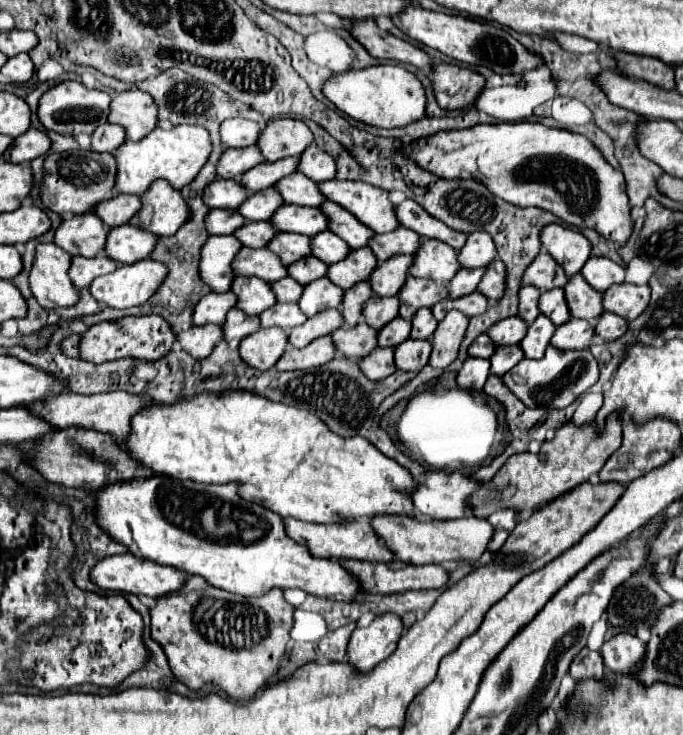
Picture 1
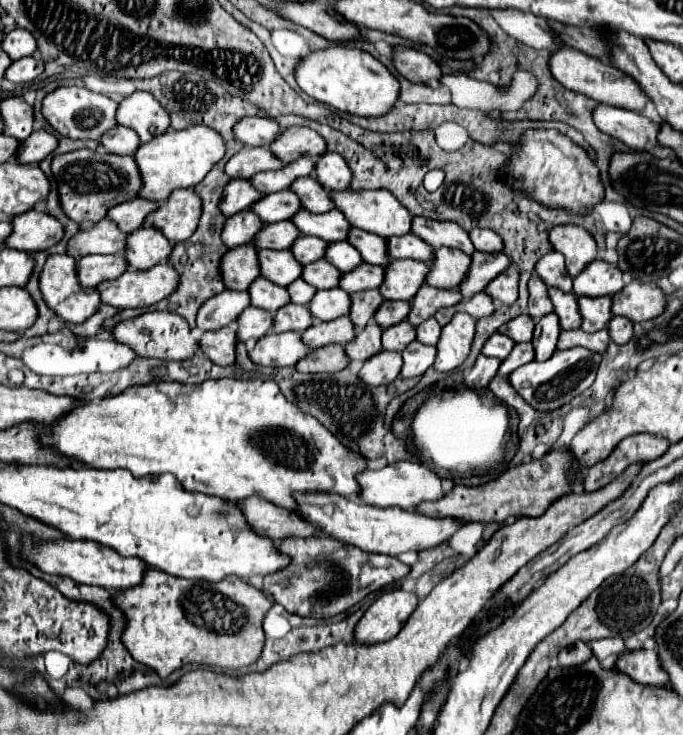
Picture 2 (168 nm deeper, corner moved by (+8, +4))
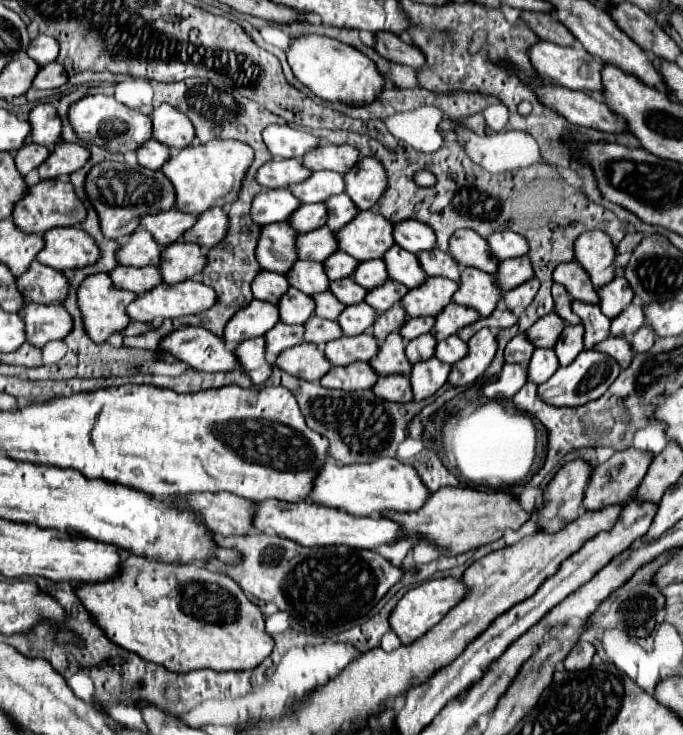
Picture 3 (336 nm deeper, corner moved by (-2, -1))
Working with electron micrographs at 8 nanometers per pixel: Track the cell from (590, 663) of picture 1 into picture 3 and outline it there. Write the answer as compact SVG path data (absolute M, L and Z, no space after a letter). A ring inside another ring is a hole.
M578 641L574 645L574 649L570 651L570 655L564 659L564 667L568 671L586 669L586 667L590 667L592 657L594 657L594 645L592 643L586 643L586 641Z

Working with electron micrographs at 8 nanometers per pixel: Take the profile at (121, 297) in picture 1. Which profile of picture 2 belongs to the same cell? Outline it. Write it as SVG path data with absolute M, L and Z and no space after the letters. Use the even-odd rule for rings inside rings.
M162 262L152 270L126 270L120 278L112 282L102 282L98 286L104 304L116 308L146 308L164 298L168 298L178 288L180 276L168 264Z

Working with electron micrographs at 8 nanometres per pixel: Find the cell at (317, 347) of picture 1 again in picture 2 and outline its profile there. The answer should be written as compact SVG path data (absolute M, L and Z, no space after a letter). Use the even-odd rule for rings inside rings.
M326 346L324 350L312 350L304 362L296 364L296 370L308 372L308 374L318 374L318 372L328 372L336 374L348 366L348 356L344 352L344 346Z

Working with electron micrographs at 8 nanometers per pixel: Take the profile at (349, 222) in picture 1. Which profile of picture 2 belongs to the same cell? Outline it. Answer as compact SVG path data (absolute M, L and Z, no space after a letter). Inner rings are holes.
M352 228L352 238L348 238L348 242L354 244L356 250L360 250L364 262L374 264L374 266L382 266L382 268L386 268L390 264L386 238L366 232L366 230L360 230L360 228Z

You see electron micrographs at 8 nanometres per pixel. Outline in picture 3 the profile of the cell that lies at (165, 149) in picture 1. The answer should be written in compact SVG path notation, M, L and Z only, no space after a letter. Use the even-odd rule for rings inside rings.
M212 139L210 143L190 145L170 155L170 159L162 165L162 173L174 187L176 209L190 215L200 215L208 207L224 207L226 203L234 201L252 157L254 153L250 145L232 139Z

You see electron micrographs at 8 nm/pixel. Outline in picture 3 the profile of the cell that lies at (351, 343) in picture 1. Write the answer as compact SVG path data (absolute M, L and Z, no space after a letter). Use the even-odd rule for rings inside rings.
M390 333L386 341L380 345L380 351L376 359L370 359L370 367L378 371L378 375L390 375L390 373L410 373L410 363L404 355L404 341L400 333Z

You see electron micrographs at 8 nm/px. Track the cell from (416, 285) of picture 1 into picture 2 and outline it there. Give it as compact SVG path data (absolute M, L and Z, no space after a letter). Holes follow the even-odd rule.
M422 286L412 300L412 314L408 316L408 322L414 326L420 326L420 322L432 318L440 308L450 308L462 300L462 294L458 290L436 290L432 286Z

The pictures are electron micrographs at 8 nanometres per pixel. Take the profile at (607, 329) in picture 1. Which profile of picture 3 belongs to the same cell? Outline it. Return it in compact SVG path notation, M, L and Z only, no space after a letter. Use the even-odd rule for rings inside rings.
M644 324L644 327L640 327L640 329L634 333L634 337L632 337L632 349L634 349L636 353L648 351L648 349L652 347L652 343L654 343L654 337L656 337L656 333L654 333L648 325Z

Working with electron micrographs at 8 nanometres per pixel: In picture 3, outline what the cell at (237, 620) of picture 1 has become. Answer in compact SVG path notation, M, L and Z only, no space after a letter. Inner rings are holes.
M128 557L118 579L112 579L110 583L80 585L76 593L114 643L168 671L188 673L204 667L214 671L248 671L270 657L274 649L274 639L264 629L262 609L244 595L234 579L212 573L200 565L164 565L146 557Z

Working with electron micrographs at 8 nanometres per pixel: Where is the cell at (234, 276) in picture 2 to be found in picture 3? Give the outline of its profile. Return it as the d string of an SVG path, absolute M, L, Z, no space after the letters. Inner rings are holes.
M260 271L254 277L254 283L250 285L254 291L254 297L260 301L268 301L268 303L278 303L278 299L286 293L288 283L284 275L278 273L270 273L270 271Z

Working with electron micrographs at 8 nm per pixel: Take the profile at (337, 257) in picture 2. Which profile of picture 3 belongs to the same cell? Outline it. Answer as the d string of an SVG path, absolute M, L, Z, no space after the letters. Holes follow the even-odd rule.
M370 259L370 263L358 263L358 267L354 269L352 279L366 289L374 289L388 279L386 265L380 259Z

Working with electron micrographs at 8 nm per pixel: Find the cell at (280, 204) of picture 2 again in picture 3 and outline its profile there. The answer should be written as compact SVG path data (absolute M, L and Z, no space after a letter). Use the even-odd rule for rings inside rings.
M302 203L302 207L298 207L294 215L290 215L288 225L298 233L308 233L322 227L326 219L328 219L328 213L324 203Z

